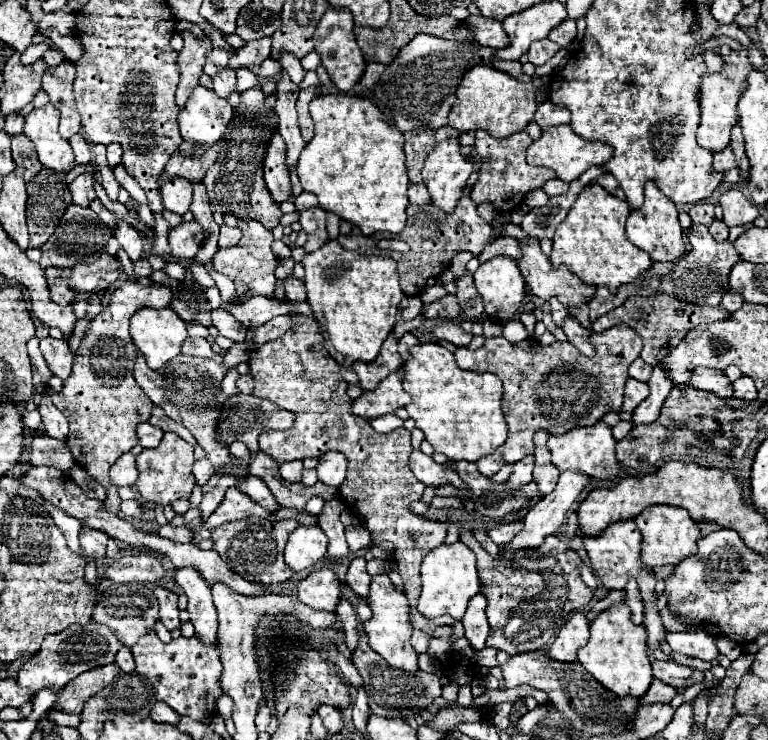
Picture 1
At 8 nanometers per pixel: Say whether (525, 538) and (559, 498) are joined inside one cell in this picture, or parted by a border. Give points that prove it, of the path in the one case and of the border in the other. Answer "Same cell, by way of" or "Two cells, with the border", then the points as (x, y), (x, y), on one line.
Same cell, by way of (539, 519)

